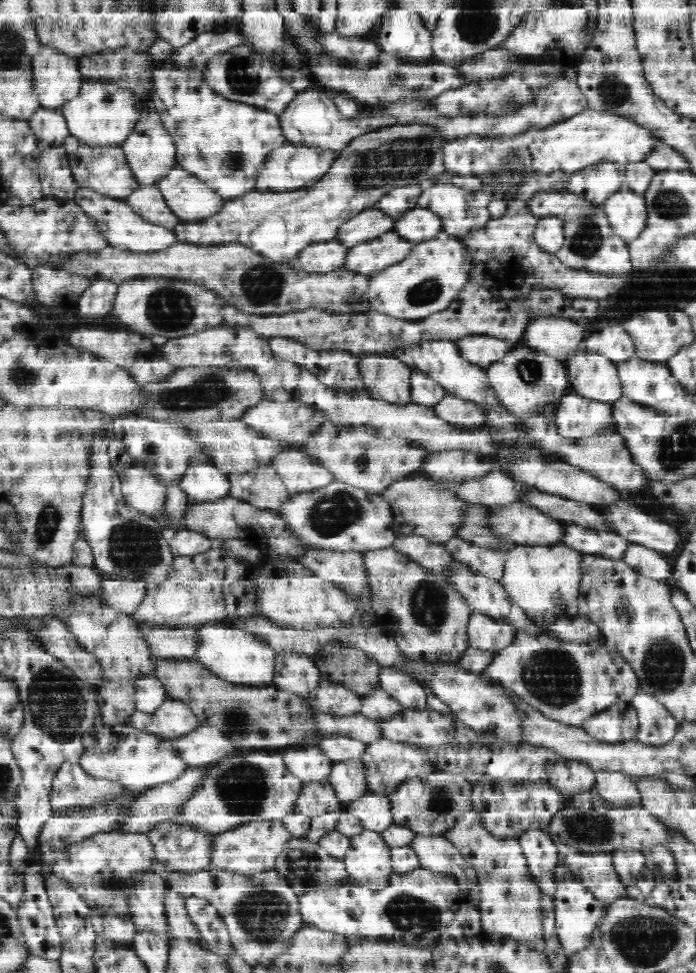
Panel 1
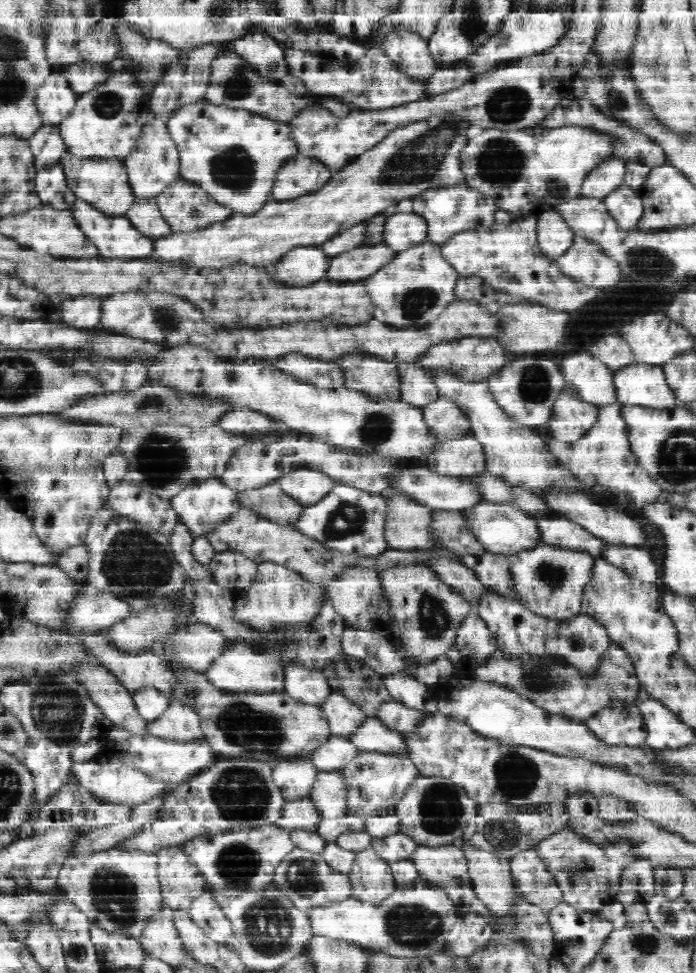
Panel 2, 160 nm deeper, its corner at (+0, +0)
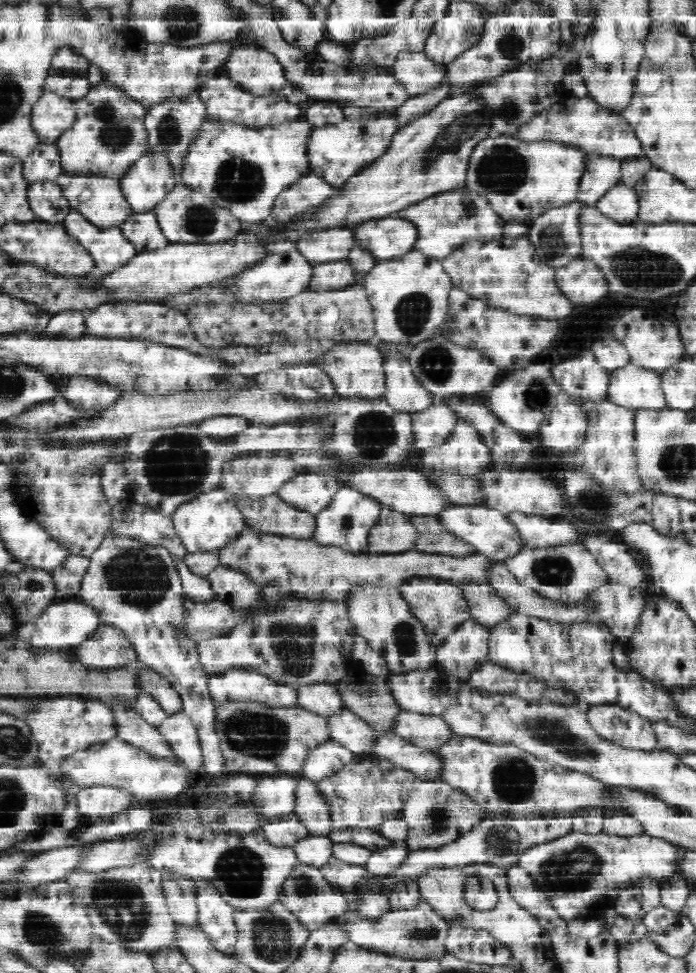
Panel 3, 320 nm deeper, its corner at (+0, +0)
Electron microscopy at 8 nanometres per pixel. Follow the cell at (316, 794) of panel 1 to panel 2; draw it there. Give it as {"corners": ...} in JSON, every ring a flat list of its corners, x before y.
{"corners":[[308,796,287,802,276,824,288,832,292,830,316,831,320,822,318,807,311,803,310,796]]}

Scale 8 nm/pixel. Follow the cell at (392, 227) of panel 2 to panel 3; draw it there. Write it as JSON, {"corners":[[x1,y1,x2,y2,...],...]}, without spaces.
{"corners":[[394,215,361,222,352,227,355,246,361,246,377,260,394,259,413,250,419,231,414,222]]}

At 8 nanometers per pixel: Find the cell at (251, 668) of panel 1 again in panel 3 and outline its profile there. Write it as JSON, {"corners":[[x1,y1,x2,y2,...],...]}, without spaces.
{"corners":[[243,667,214,673,208,679,209,693,214,704,226,702,260,702,268,706,297,706,296,689,278,684,255,670]]}

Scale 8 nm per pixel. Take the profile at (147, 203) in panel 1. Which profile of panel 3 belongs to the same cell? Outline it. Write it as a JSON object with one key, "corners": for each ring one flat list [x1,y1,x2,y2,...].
{"corners":[[154,210,140,212,140,214,134,212,120,227,128,242,135,246,137,254,146,250,160,250,169,244,163,230,159,227]]}

